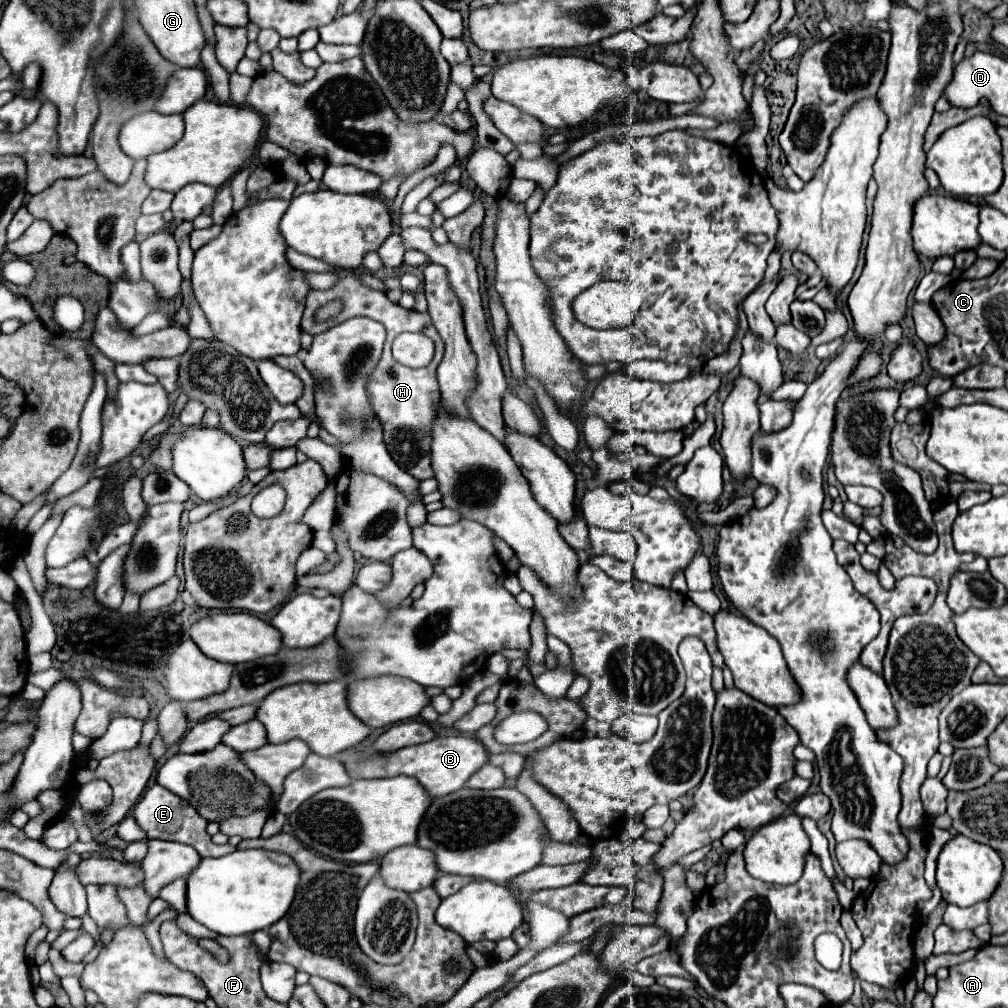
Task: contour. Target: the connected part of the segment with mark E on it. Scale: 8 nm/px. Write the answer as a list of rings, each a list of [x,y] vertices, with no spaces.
[[[154,784],[150,786],[142,798],[138,800],[138,804],[132,808],[132,814],[136,818],[136,822],[140,824],[140,828],[146,832],[148,839],[167,840],[172,842],[182,842],[182,844],[190,844],[194,846],[194,850],[204,858],[204,856],[226,856],[230,852],[234,852],[236,848],[230,844],[218,846],[212,842],[210,834],[206,832],[206,824],[208,820],[204,820],[186,800],[182,800],[180,796],[168,792],[166,788]]]

